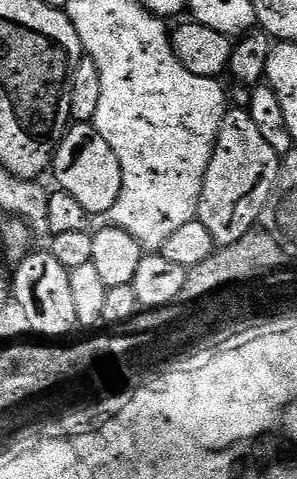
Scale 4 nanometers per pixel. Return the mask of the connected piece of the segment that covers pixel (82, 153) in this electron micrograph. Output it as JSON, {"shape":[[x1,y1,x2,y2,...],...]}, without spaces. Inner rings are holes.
{"shape":[[76,123,69,128,52,156,50,173,56,176,59,192,70,195,89,215,106,215,122,191,122,169,118,155,110,151,110,143,98,135,96,126,91,123]]}

